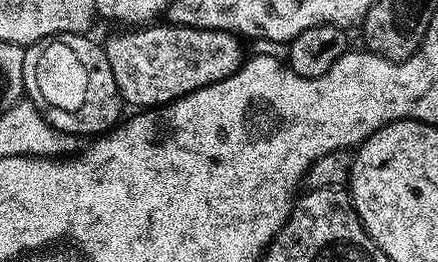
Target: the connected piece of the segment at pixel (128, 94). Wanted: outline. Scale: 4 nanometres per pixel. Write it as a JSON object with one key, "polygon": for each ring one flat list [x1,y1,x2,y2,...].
{"polygon":[[149,24,138,34,117,34,103,42,107,56,107,64,111,64,111,72,115,76,115,84,121,93,122,103,129,102,133,108,156,108,166,106,176,98,187,96,207,84,215,84,219,80,227,80,246,61,247,53,241,47,242,39,228,30,201,29,198,26,179,26,176,24]]}

